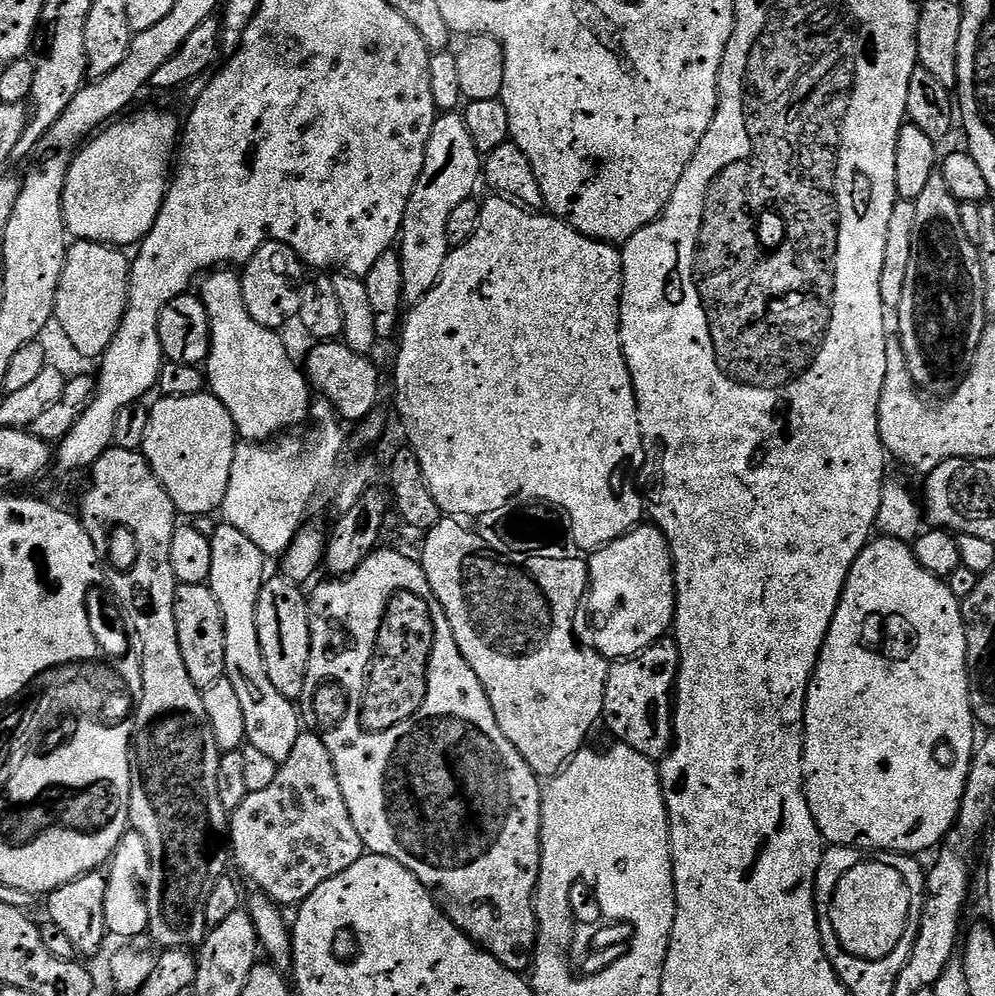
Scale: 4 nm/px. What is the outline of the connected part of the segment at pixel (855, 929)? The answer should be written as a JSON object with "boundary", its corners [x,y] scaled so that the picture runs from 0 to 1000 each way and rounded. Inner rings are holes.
{"boundary":[[[862,869],[848,882],[846,891],[842,894],[842,906],[838,910],[838,930],[844,930],[848,952],[863,960],[869,959],[882,964],[898,960],[901,954],[909,948],[909,942],[917,930],[917,920],[919,898],[917,890],[911,890],[911,878],[907,874],[879,876],[874,873],[874,869]],[[862,887],[864,889],[855,896],[856,891]]]}

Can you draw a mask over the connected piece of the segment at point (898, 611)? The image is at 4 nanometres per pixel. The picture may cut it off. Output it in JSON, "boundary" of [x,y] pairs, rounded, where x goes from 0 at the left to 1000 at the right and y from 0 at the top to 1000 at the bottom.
{"boundary":[[[884,538],[873,541],[872,547],[862,556],[850,580],[842,612],[834,624],[834,633],[828,642],[820,672],[816,675],[816,684],[812,686],[808,706],[808,796],[824,838],[833,848],[859,849],[881,856],[925,857],[921,855],[933,855],[937,850],[940,852],[961,827],[961,818],[975,777],[977,756],[983,750],[983,728],[977,718],[973,696],[971,629],[965,608],[966,603],[955,596],[952,585],[925,567],[916,545]]]}

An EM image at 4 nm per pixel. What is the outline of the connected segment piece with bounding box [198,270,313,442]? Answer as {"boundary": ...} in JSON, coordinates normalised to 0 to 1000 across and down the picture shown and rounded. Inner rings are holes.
{"boundary":[[[213,271],[200,282],[199,296],[209,312],[213,336],[207,386],[212,397],[218,398],[231,420],[235,420],[242,443],[269,444],[290,432],[301,431],[297,429],[314,410],[315,395],[303,366],[301,369],[293,362],[282,334],[251,319],[251,311],[247,311],[243,299],[241,277],[233,273],[236,272]]]}

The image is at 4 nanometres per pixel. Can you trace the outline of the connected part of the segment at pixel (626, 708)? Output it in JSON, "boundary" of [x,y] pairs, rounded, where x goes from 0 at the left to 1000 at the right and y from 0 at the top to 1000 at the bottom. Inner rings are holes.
{"boundary":[[[678,642],[657,645],[639,659],[612,666],[607,694],[606,730],[611,730],[624,747],[641,753],[651,763],[662,765],[677,746],[675,713],[679,678],[683,675],[683,654]]]}

